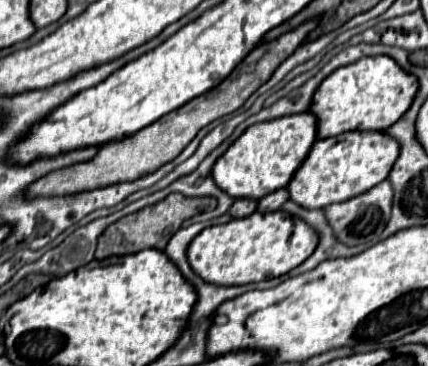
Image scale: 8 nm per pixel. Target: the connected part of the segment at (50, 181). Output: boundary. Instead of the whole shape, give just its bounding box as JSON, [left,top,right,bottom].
[28,19,318,197]

